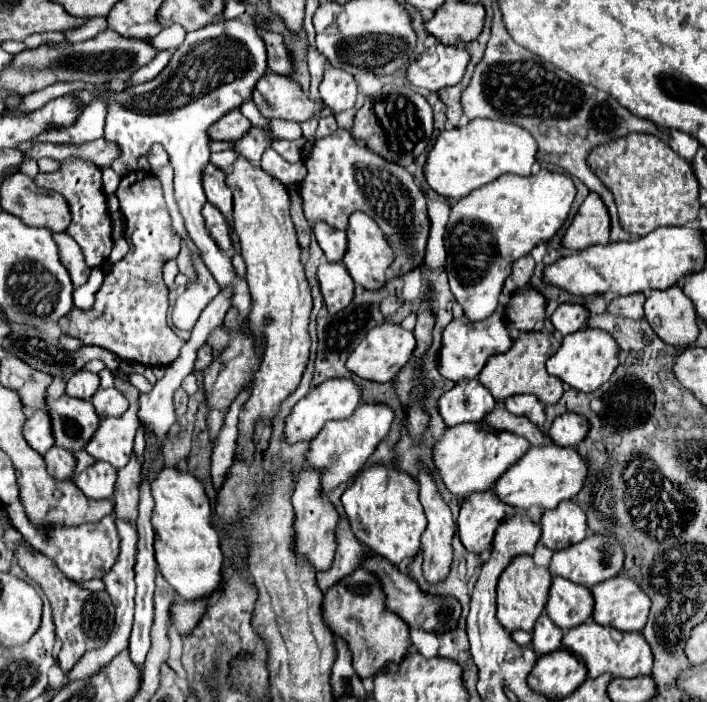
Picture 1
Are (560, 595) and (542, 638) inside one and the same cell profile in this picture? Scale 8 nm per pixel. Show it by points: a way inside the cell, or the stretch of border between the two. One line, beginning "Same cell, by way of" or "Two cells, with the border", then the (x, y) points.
Two cells, with the border (546, 611), (546, 613), (549, 615), (549, 618), (559, 628), (561, 628), (562, 631), (565, 632)

